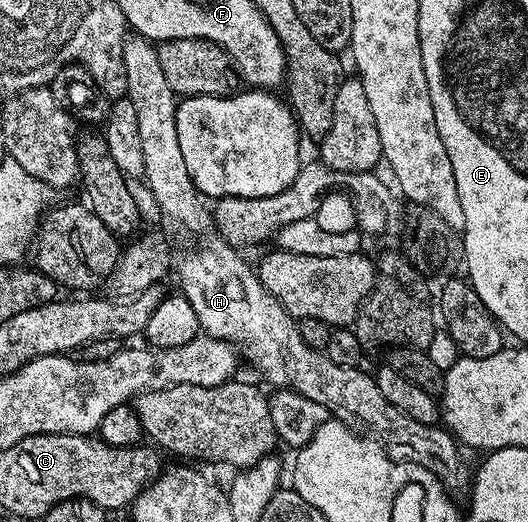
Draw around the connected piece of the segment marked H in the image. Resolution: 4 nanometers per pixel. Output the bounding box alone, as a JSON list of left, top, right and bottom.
[123,37,471,496]

